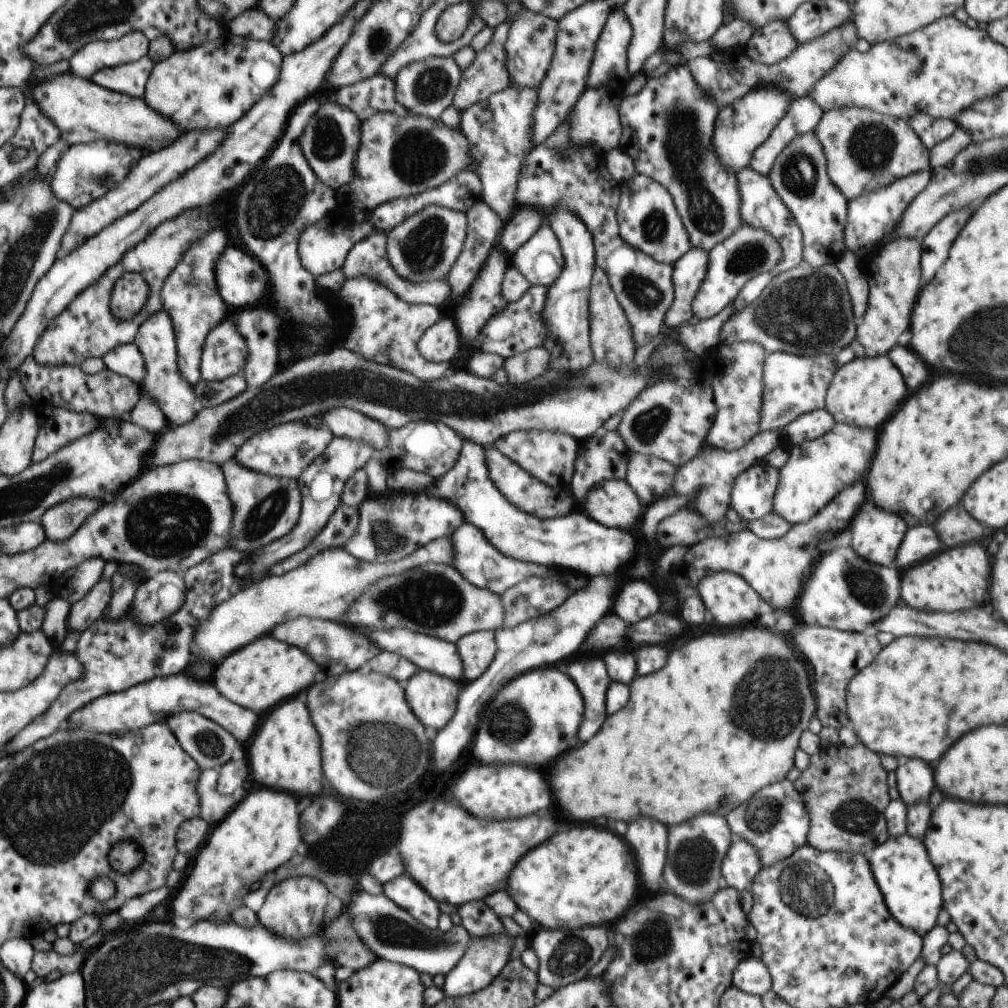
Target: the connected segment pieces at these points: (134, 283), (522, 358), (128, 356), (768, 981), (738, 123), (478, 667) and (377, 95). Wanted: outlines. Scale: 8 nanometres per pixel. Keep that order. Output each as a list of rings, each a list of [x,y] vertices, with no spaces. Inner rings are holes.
[[[126,273],[116,283],[111,309],[117,319],[129,319],[136,316],[146,304],[150,288],[140,273]]]
[[[534,347],[530,350],[512,355],[504,361],[508,381],[516,386],[526,384],[526,380],[536,380],[548,369],[550,354],[544,347]]]
[[[137,344],[117,346],[103,357],[105,368],[116,374],[130,378],[137,385],[147,376],[147,363]]]
[[[751,955],[734,969],[733,985],[744,992],[761,997],[772,988],[772,978],[766,964]]]
[[[760,84],[746,96],[736,100],[731,107],[719,109],[712,134],[712,146],[728,172],[737,175],[740,170],[749,166],[754,151],[772,134],[774,127],[788,112],[792,101],[788,94],[784,94],[784,90]]]
[[[480,630],[463,636],[455,644],[462,660],[464,681],[469,682],[480,678],[488,670],[496,654],[495,632]]]
[[[378,74],[340,88],[334,101],[349,108],[361,121],[379,112],[408,116],[408,110],[396,100],[395,90],[395,80]]]

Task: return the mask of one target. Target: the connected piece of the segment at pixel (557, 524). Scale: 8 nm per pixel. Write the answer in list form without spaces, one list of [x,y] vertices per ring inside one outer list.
[[[466,440],[462,444],[460,456],[456,464],[444,476],[436,478],[427,488],[428,494],[434,494],[440,500],[450,502],[452,506],[460,509],[466,522],[474,524],[482,534],[494,544],[500,552],[508,558],[539,565],[550,565],[564,570],[574,568],[582,574],[612,574],[622,564],[626,564],[634,552],[636,542],[630,532],[620,532],[614,528],[604,528],[584,514],[570,514],[566,518],[554,520],[540,520],[528,516],[526,512],[518,510],[494,488],[488,466],[486,466],[486,452],[480,444]]]

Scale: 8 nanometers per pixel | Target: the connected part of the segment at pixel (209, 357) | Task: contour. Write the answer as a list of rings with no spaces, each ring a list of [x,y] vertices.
[[[228,318],[212,329],[206,338],[202,356],[202,380],[218,382],[242,373],[248,358],[246,340],[234,328],[236,324]]]

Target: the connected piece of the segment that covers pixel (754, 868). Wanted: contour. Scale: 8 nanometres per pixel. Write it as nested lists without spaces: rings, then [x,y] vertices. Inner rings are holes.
[[[735,838],[722,861],[723,884],[743,895],[752,879],[760,872],[760,864],[762,862],[756,854],[756,848],[746,840]]]

